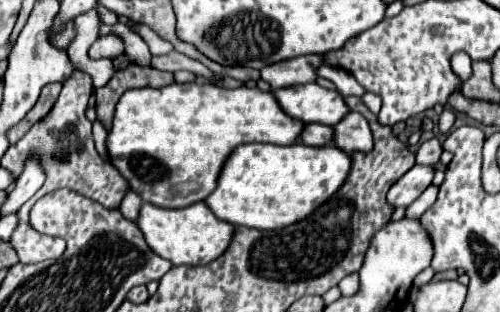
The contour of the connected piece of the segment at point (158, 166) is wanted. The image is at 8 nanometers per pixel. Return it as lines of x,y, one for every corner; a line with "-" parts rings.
189,81
123,93
105,149
111,165
145,203
179,209
203,201
215,189
221,165
235,147
243,143
291,145
299,141
299,131
303,123
285,115
273,93
257,87
227,89

